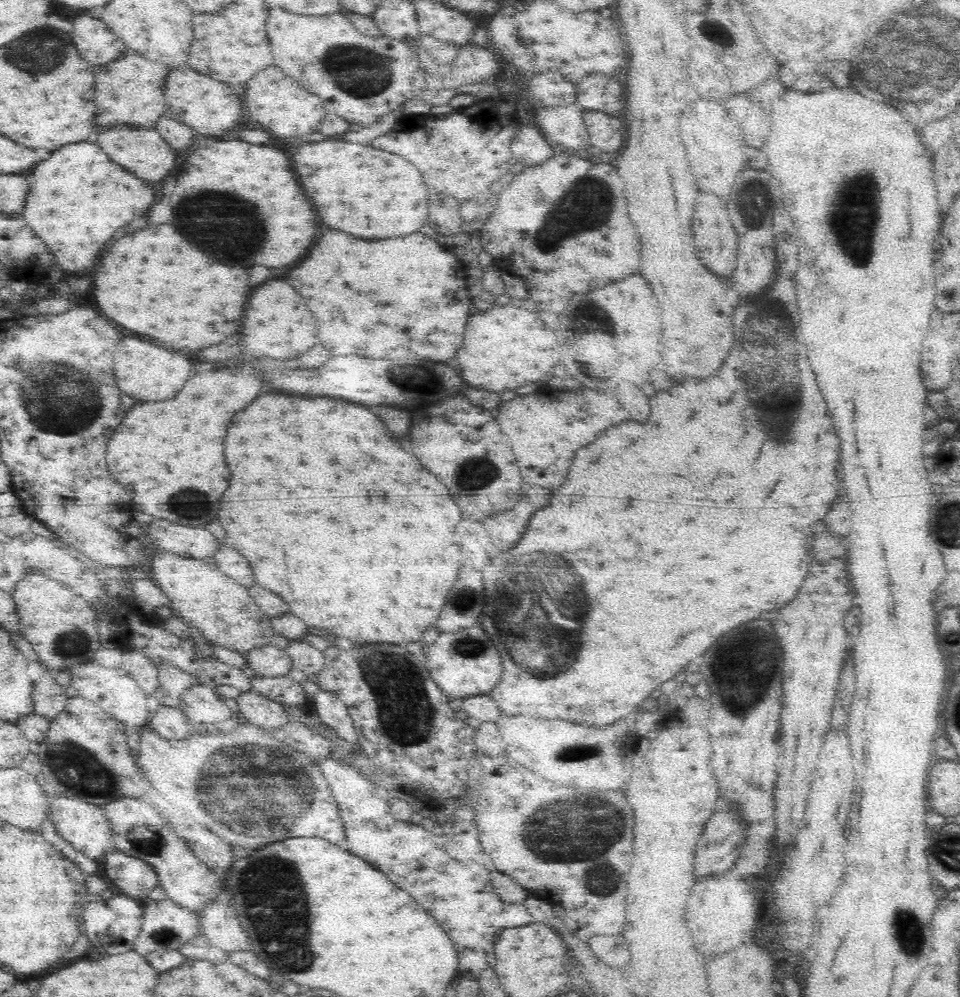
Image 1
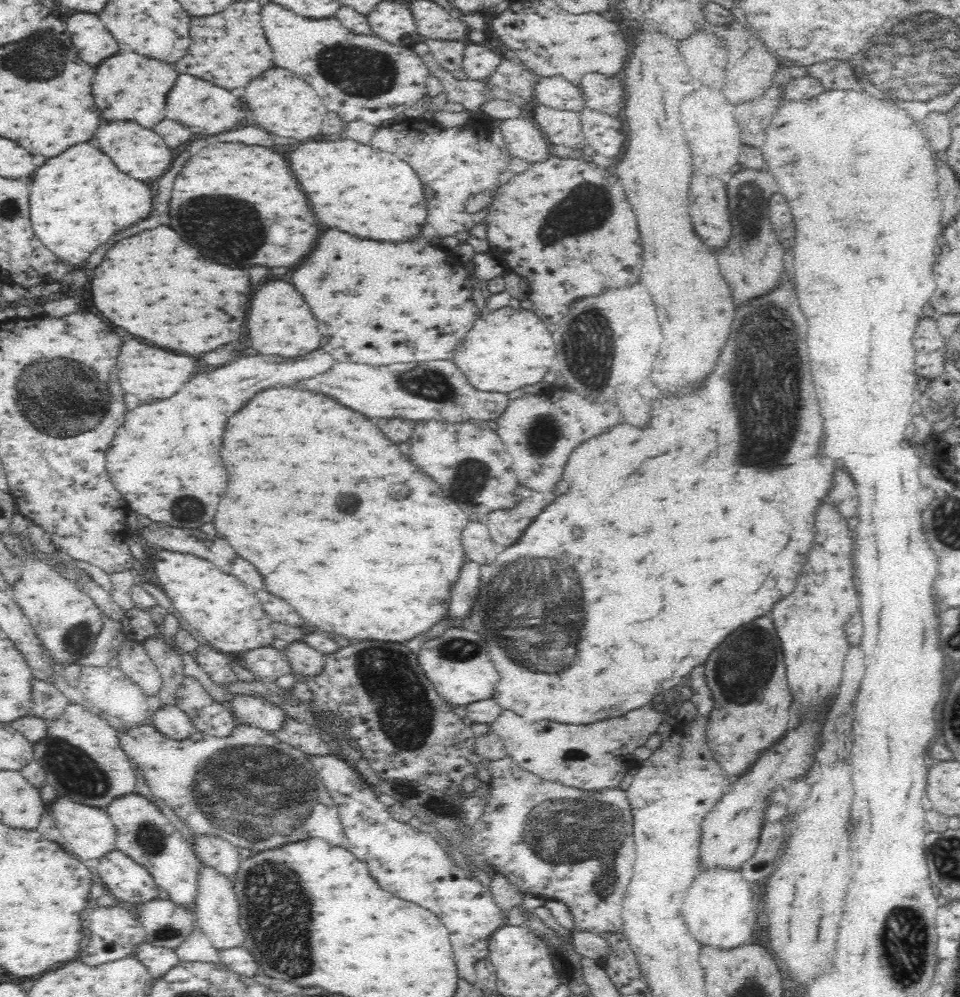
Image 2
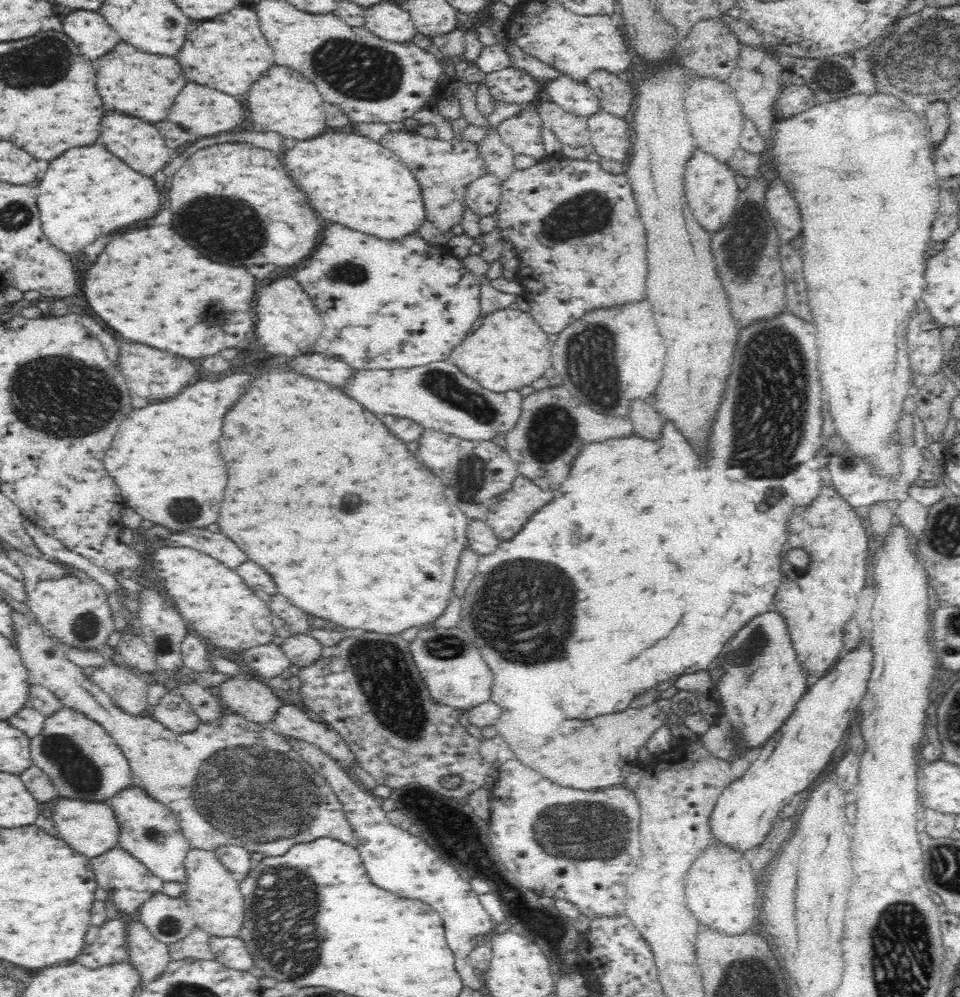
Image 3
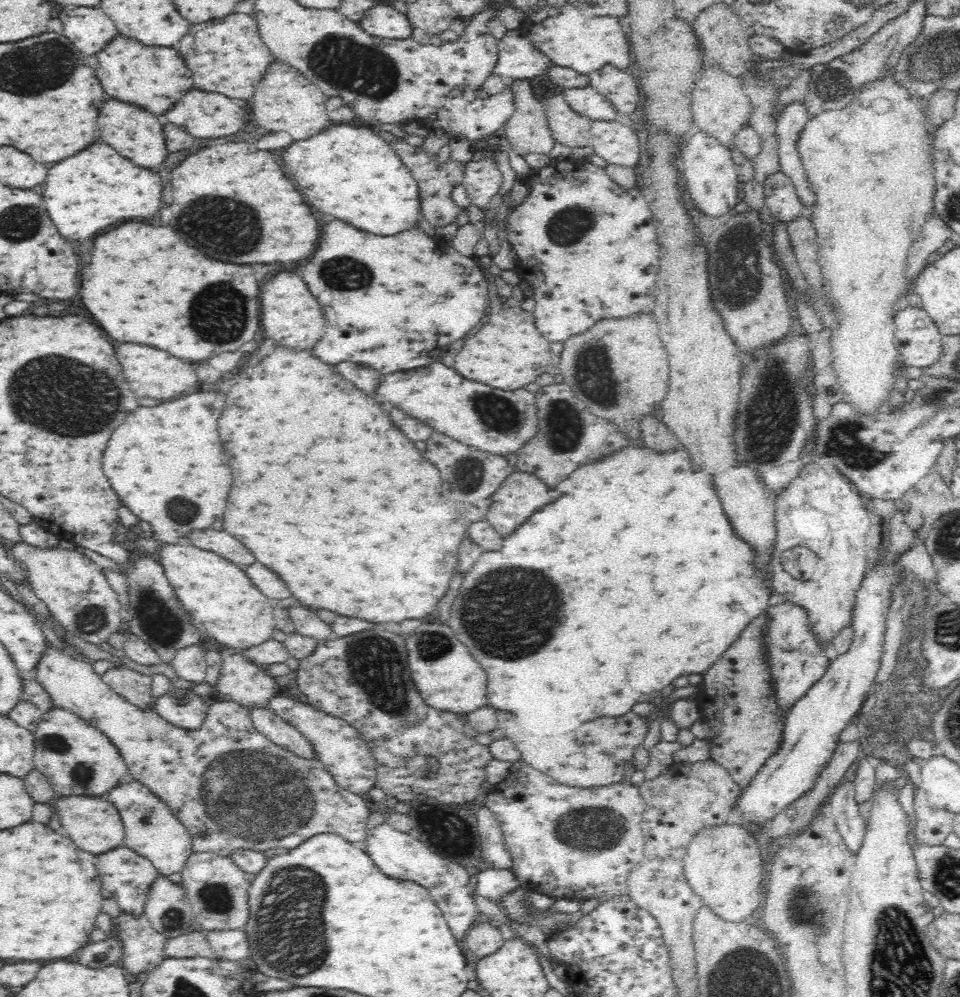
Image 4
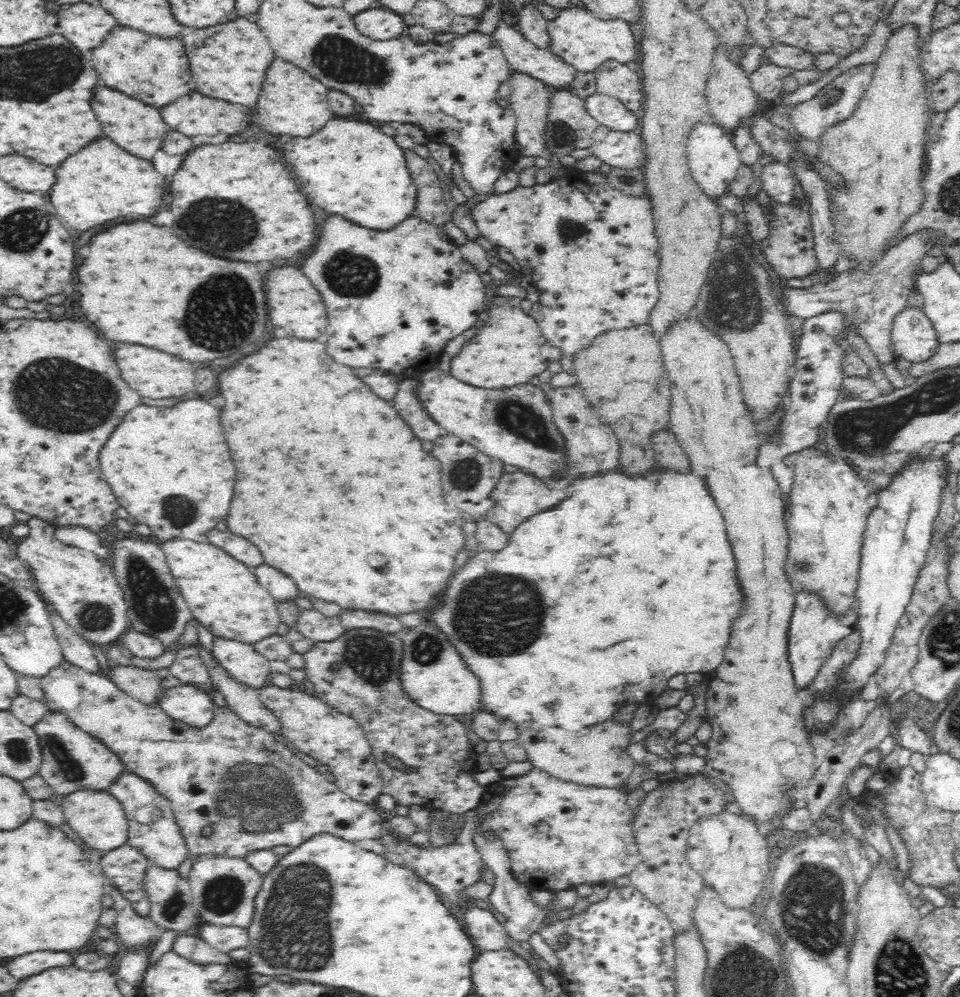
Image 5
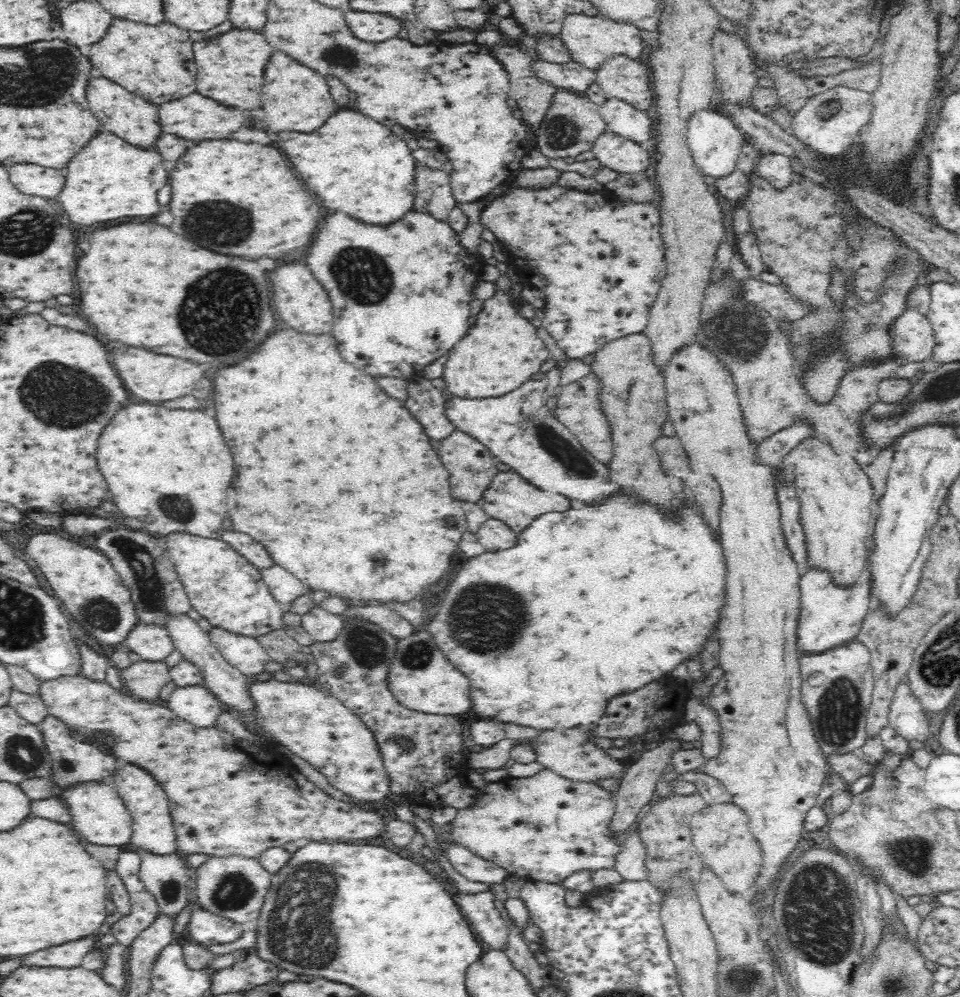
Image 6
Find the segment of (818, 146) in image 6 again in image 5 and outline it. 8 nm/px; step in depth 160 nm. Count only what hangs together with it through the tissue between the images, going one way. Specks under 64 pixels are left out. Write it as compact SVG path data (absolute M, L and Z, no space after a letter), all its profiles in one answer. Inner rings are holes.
M858 64L849 70L836 76L831 83L822 88L816 96L812 96L812 102L804 100L792 110L792 127L796 133L800 133L806 140L817 142L821 130L829 124L846 118L855 109L862 93L869 87L877 64Z

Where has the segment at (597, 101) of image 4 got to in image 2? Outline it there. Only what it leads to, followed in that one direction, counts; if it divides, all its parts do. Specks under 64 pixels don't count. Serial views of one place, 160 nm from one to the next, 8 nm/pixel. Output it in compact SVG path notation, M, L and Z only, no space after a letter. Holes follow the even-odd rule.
M560 75L540 77L533 84L533 103L555 109L572 108L573 110L585 108L582 94L578 86L573 85Z

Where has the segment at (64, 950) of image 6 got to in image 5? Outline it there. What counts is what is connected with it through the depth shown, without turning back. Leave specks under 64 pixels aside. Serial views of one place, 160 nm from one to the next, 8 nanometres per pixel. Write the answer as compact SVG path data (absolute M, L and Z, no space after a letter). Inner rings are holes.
M34 952L20 958L13 958L5 967L8 974L16 980L24 980L28 976L34 976L38 972L44 972L54 966L66 966L72 964L72 953L68 952Z

